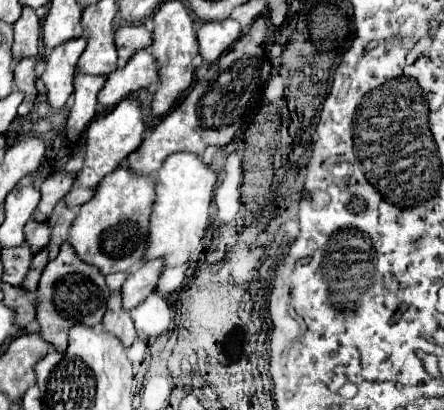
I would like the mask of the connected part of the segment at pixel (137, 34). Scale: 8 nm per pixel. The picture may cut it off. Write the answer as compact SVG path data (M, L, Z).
M124 24L116 30L116 48L118 48L118 68L126 66L126 62L138 50L144 50L152 44L152 32L148 32L142 24Z

